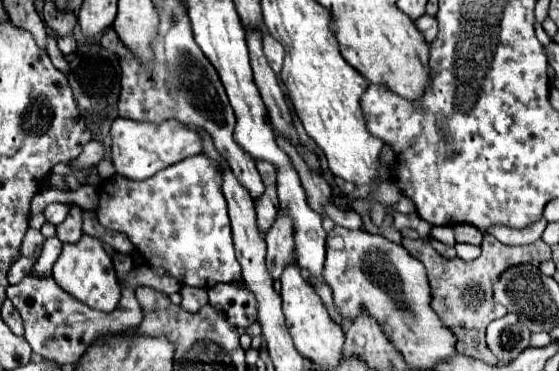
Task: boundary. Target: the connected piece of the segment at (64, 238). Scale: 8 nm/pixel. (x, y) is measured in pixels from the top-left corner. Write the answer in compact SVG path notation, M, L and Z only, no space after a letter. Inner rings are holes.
M77 204L71 206L67 220L63 224L57 225L57 238L61 242L77 242L81 238L81 224L83 224L83 216L81 216L81 208Z

